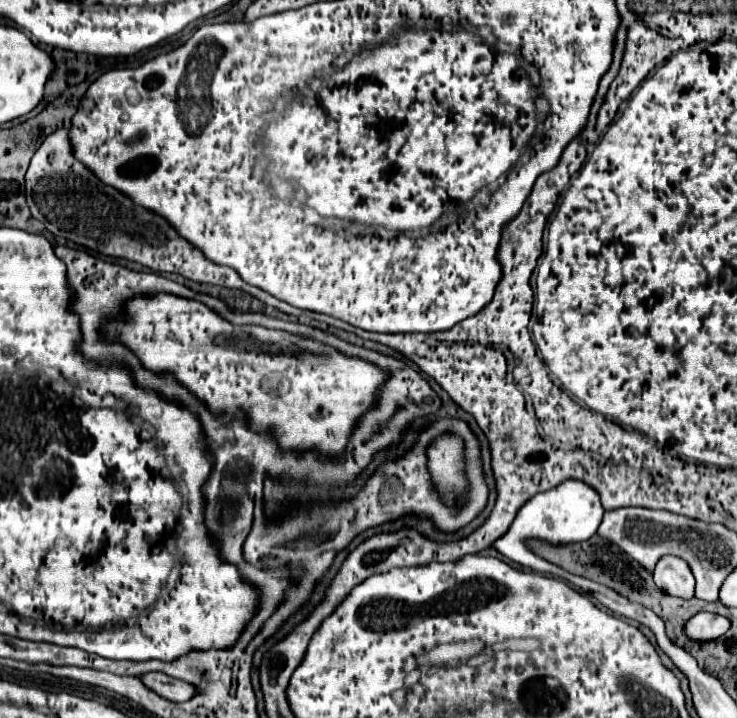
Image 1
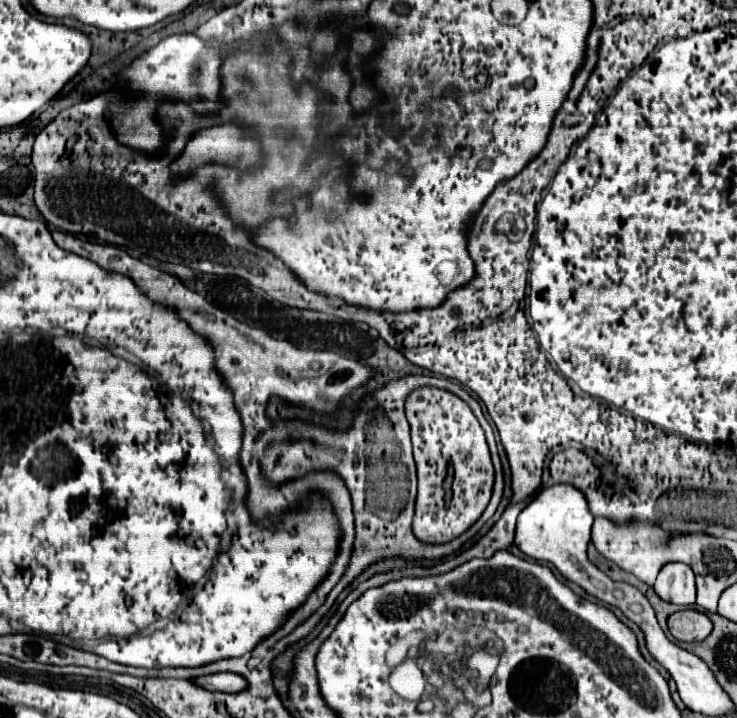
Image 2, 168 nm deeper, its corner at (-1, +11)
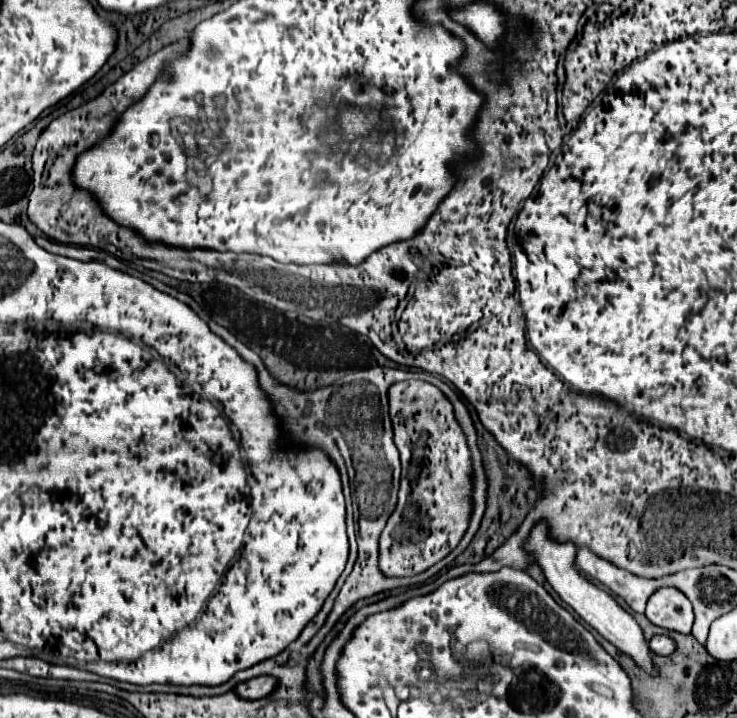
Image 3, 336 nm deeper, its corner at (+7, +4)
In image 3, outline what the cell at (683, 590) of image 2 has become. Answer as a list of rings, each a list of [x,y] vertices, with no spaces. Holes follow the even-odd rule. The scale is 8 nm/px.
[[[674,587],[658,589],[648,599],[646,617],[656,627],[662,627],[666,631],[676,631],[682,635],[688,635],[694,623],[692,603],[686,599],[684,593],[676,591]]]

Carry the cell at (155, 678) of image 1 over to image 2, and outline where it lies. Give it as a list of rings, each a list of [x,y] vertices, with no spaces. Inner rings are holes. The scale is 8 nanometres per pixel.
[[[210,674],[210,676],[200,676],[190,680],[192,684],[198,684],[200,688],[206,690],[218,690],[218,692],[240,692],[246,688],[246,680],[238,674]]]

